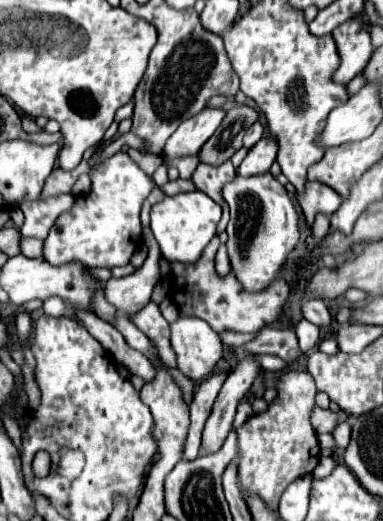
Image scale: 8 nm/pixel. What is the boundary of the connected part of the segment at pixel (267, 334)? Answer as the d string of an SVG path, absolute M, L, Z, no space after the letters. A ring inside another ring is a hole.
M265 327L251 343L245 345L245 349L255 355L277 355L285 361L295 361L301 357L301 349L293 329Z

